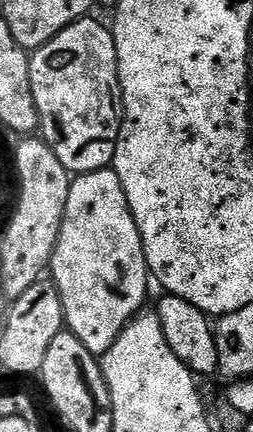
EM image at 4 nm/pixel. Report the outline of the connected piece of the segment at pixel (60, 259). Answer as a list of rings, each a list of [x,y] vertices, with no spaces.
[[[111,167],[85,172],[71,181],[61,232],[53,250],[50,280],[62,298],[67,331],[72,332],[74,338],[78,338],[78,342],[82,342],[82,346],[98,358],[103,358],[106,350],[118,342],[118,334],[122,334],[126,325],[145,307],[144,299],[148,296],[150,285],[146,254],[134,214],[128,205],[126,190],[122,190],[122,182]]]

